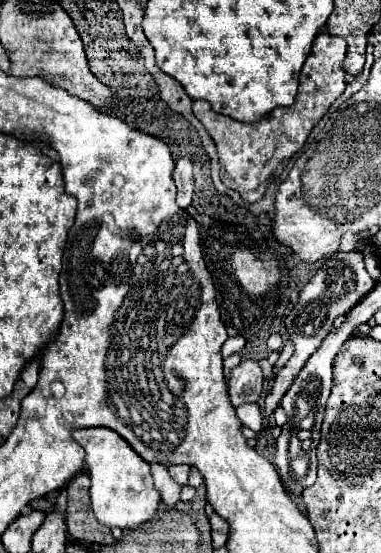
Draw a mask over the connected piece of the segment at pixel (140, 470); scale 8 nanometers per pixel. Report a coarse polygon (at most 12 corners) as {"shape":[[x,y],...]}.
{"shape":[[76,429],[100,523],[152,519],[150,465],[112,429]]}

